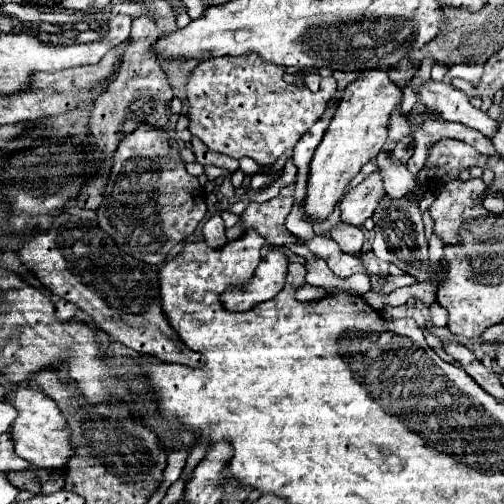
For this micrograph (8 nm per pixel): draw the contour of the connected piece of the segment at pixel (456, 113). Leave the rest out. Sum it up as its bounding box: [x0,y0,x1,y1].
[419,81,497,139]

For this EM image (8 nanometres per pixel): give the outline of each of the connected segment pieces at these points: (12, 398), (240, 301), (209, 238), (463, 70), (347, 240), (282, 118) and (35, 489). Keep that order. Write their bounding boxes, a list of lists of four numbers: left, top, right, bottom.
[[3,385,73,469],[221,247,289,311],[203,215,227,247],[443,65,483,85],[329,223,363,253],[185,57,335,165],[7,469,41,495]]

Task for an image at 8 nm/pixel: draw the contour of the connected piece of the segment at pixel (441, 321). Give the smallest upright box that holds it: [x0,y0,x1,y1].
[429,303,447,327]

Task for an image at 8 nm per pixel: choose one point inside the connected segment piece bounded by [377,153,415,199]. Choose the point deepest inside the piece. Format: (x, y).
(397, 179)

